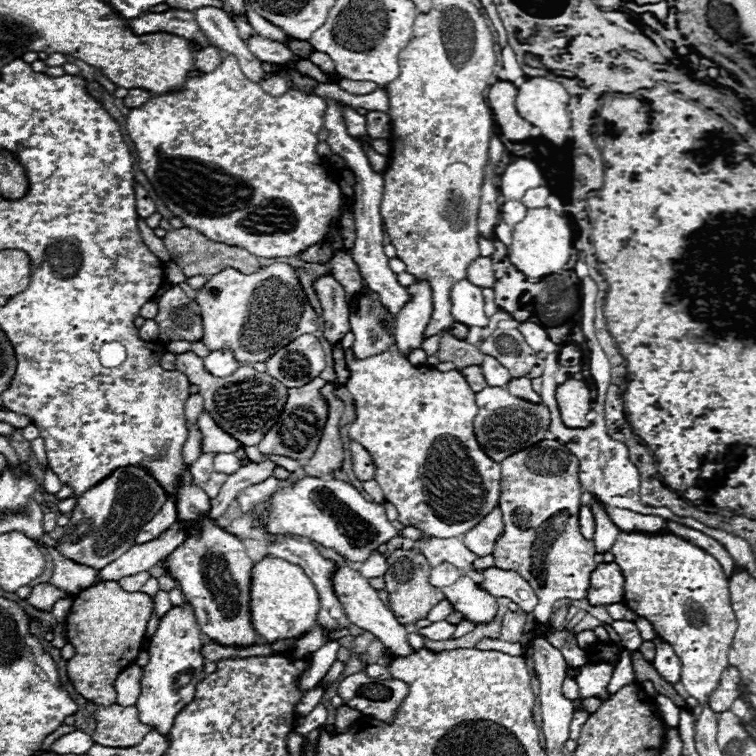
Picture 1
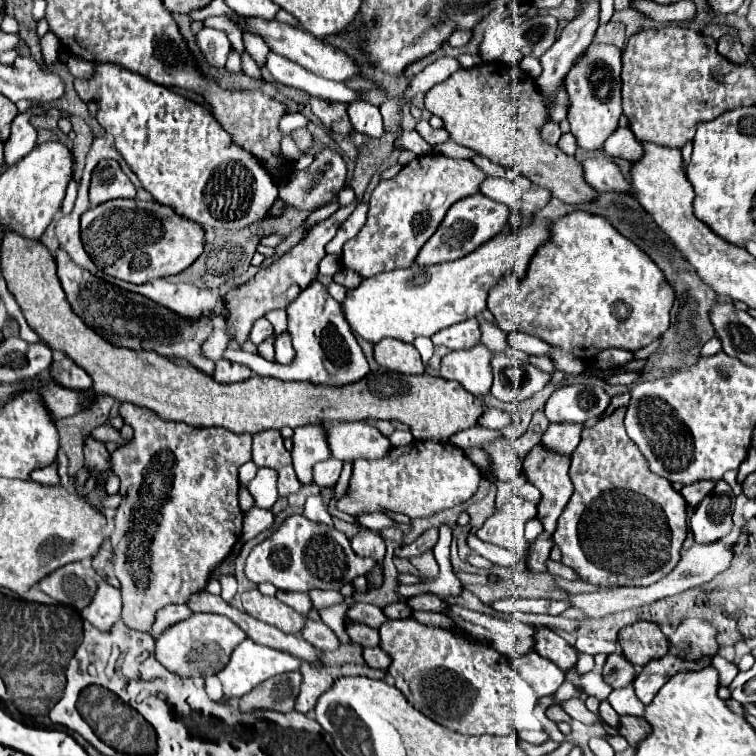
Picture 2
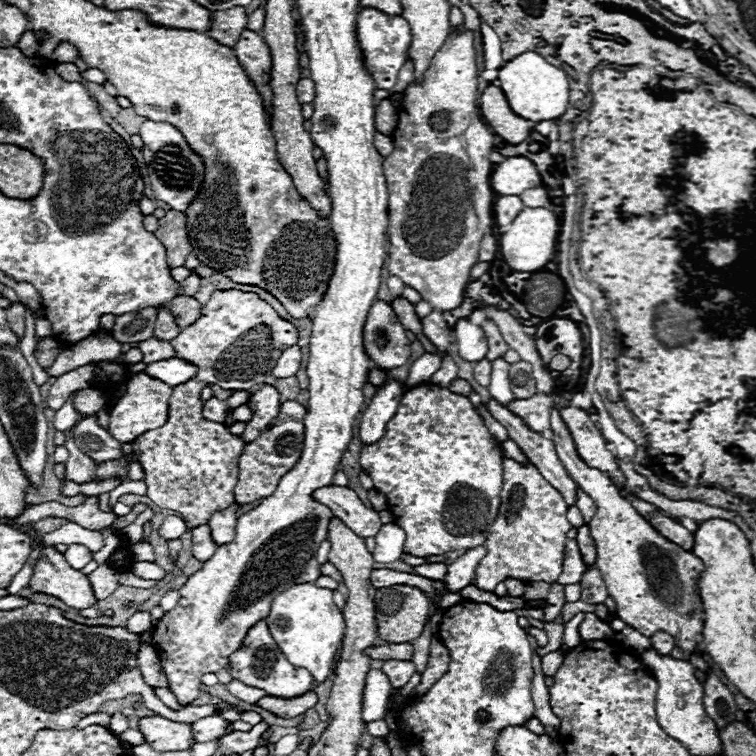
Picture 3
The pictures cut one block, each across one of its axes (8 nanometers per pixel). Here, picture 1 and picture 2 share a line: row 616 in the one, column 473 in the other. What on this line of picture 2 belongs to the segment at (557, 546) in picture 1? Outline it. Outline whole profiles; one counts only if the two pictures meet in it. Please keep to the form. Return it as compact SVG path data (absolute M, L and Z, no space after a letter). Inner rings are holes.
M474 534L468 536L468 546L470 546L476 554L483 556L496 565L504 567L511 567L513 565L514 557L510 551L498 546L492 546L492 544L486 544L486 542L482 542L480 538L476 538Z

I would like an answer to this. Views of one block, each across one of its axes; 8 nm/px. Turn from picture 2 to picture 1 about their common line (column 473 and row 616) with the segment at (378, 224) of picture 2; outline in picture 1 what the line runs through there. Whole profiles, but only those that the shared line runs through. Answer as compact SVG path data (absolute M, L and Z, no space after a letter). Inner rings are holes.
M184 602L182 606L172 606L160 618L158 630L148 640L150 662L142 668L142 692L136 702L142 724L150 724L160 734L170 732L174 718L194 700L196 684L206 678L206 660L202 656L204 644L206 636L200 632L192 606L188 602Z

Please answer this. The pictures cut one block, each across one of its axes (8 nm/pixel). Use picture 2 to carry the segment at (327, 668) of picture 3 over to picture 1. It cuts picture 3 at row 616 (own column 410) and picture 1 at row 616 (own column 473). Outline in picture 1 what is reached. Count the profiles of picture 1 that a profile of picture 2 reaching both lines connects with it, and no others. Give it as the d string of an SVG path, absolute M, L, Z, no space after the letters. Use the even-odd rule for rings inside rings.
M266 556L254 566L250 610L256 634L272 644L278 640L300 638L302 634L308 634L316 626L316 618L320 612L320 598L314 584L300 566Z

